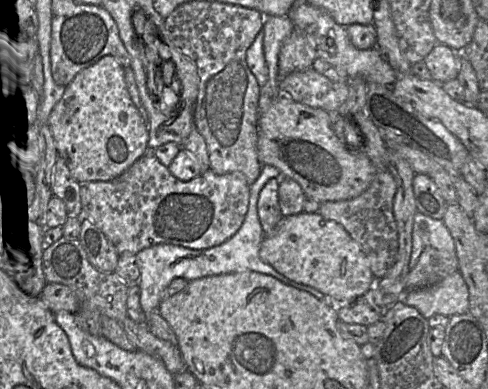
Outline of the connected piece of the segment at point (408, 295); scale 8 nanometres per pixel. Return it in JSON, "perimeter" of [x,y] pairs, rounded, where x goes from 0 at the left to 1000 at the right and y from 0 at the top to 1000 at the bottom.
{"perimeter":[[[939,697],[891,733],[834,748],[822,771],[852,792],[873,820],[891,807],[918,815],[955,807],[961,797],[959,738]]]}

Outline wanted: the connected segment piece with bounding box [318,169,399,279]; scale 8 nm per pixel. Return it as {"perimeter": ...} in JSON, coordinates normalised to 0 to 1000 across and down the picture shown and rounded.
{"perimeter":[[[773,434],[764,465],[740,501],[715,514],[662,519],[652,540],[664,563],[682,566],[701,578],[738,632],[770,717],[785,715],[811,668],[818,632],[805,545],[811,488],[811,468],[797,437]]]}

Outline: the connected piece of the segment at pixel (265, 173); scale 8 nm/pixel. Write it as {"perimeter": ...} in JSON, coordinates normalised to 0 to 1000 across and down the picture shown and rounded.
{"perimeter":[[[539,424],[535,434],[535,445],[527,463],[512,476],[512,506],[510,506],[510,527],[508,542],[504,548],[502,563],[490,586],[490,591],[467,617],[457,622],[451,630],[436,632],[424,640],[391,640],[375,632],[355,630],[355,627],[324,627],[309,632],[305,638],[297,638],[279,653],[281,676],[287,697],[287,717],[283,722],[283,733],[287,740],[287,784],[301,812],[301,835],[303,835],[303,815],[309,805],[324,797],[324,787],[332,771],[332,751],[340,743],[340,738],[348,730],[348,725],[359,715],[377,715],[383,722],[393,722],[400,717],[416,715],[422,710],[439,710],[451,704],[469,704],[482,699],[502,699],[502,697],[525,697],[545,707],[559,710],[561,715],[574,720],[586,733],[598,735],[619,748],[627,748],[648,763],[654,771],[666,771],[666,758],[652,746],[617,730],[605,722],[598,722],[584,712],[582,707],[568,699],[557,684],[537,671],[531,656],[531,645],[535,638],[535,625],[543,609],[543,599],[539,596],[537,578],[531,566],[529,542],[527,542],[527,519],[531,512],[531,499],[541,481],[541,476],[557,458],[568,458],[572,452],[574,440],[557,427],[557,424]]]}

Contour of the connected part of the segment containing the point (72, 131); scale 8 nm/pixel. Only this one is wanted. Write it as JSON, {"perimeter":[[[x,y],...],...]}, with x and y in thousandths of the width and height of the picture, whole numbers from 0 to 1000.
{"perimeter":[[[213,141],[154,193],[96,316],[117,396],[164,470],[227,463],[305,388],[301,314],[264,244],[252,170],[230,141]]]}

